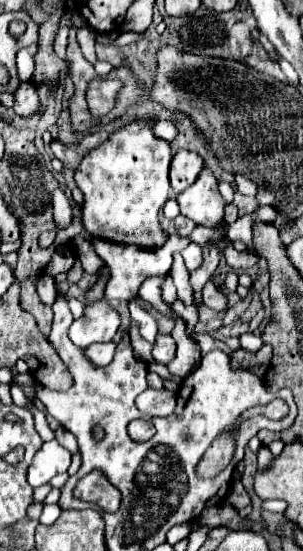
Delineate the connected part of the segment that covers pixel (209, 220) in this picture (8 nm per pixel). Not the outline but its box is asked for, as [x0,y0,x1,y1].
[176,167,226,227]

